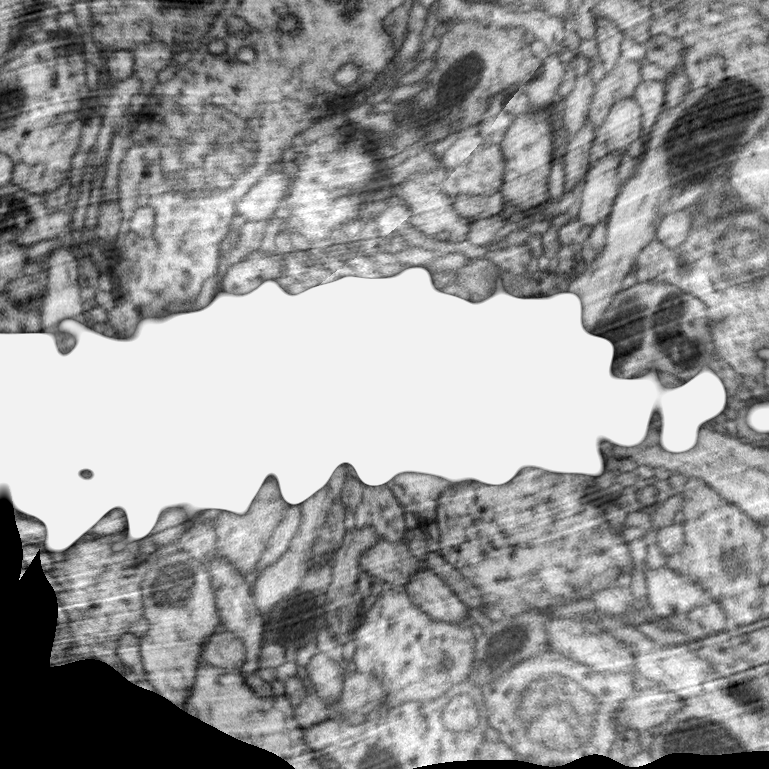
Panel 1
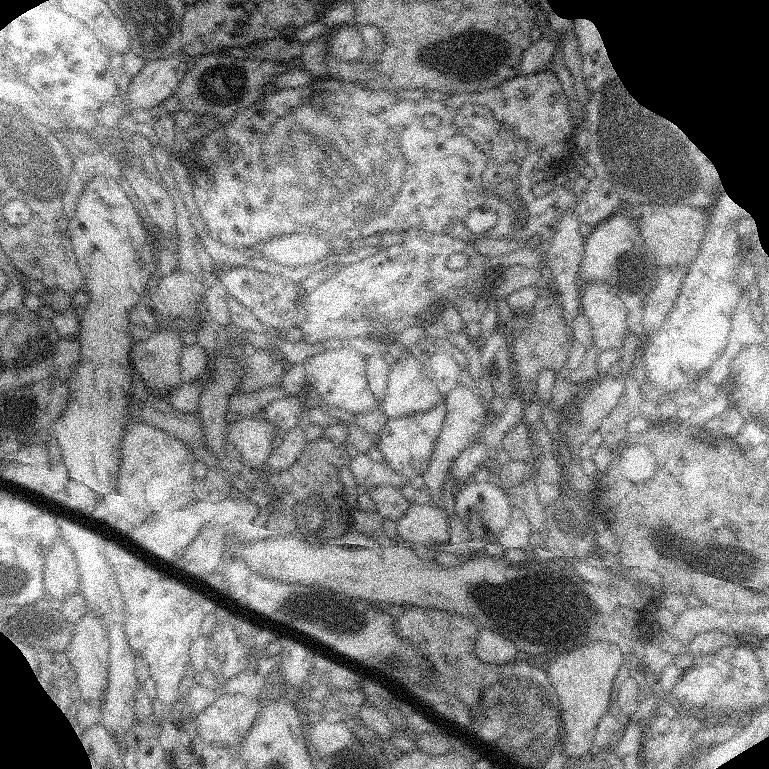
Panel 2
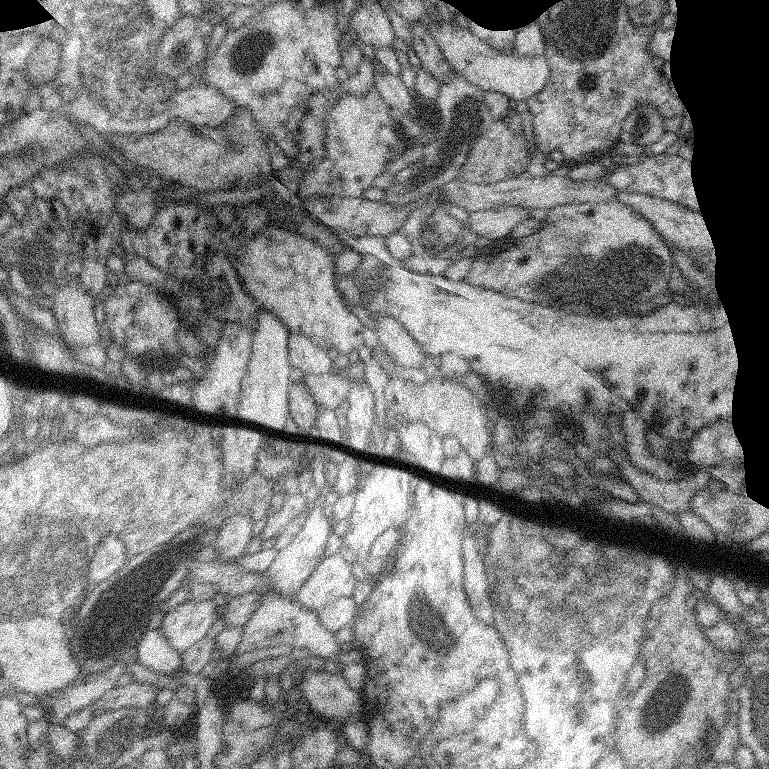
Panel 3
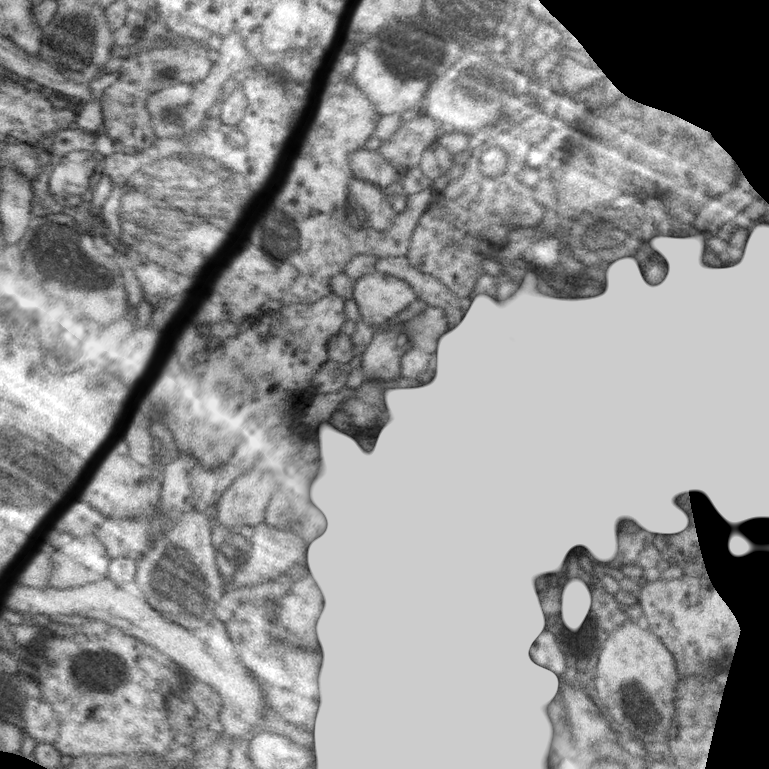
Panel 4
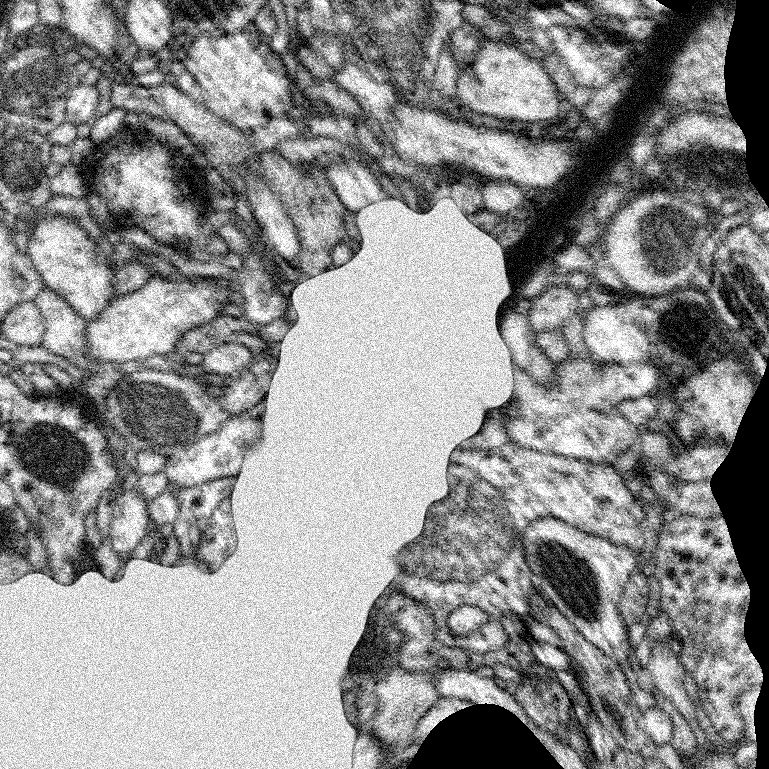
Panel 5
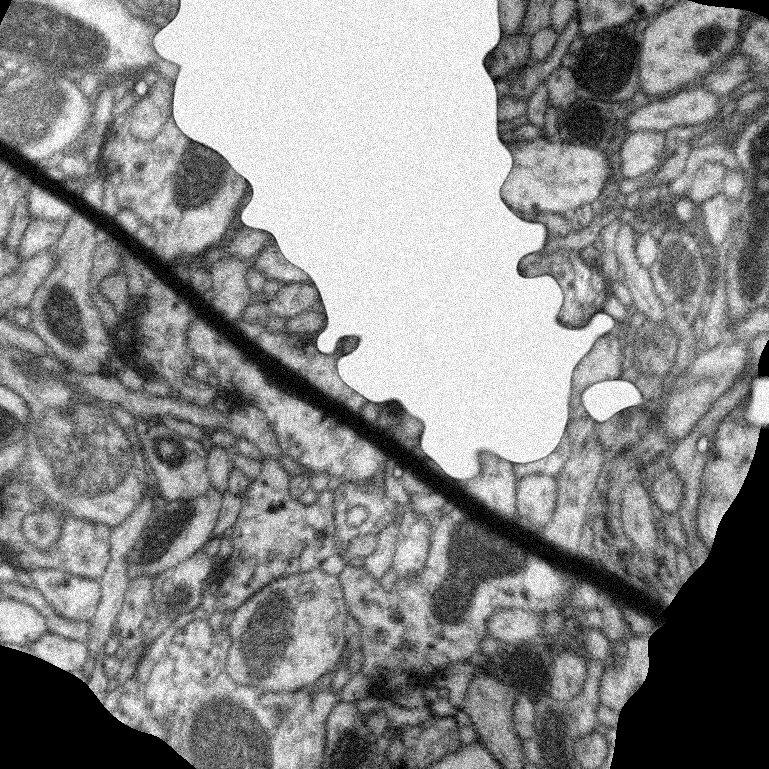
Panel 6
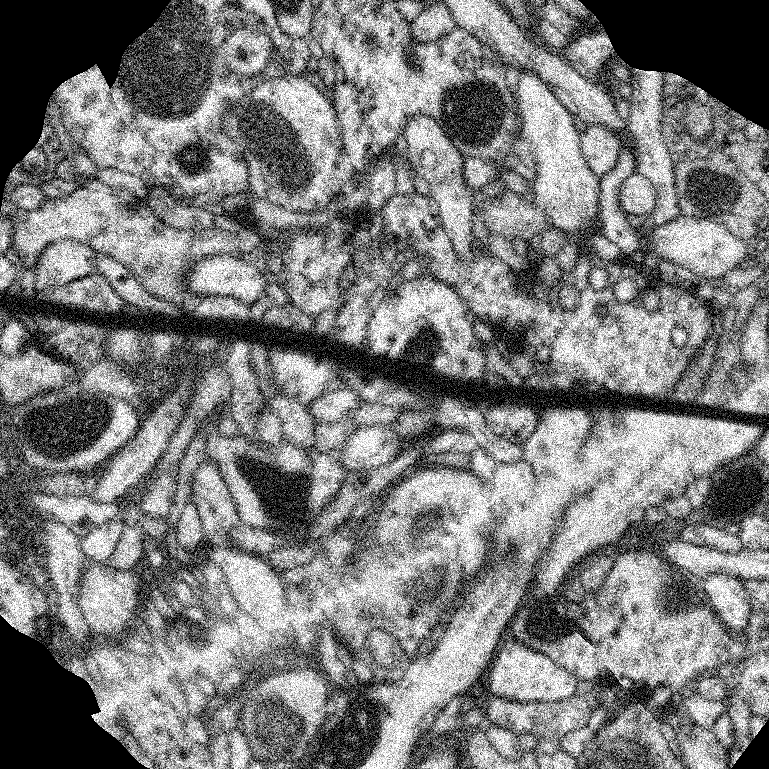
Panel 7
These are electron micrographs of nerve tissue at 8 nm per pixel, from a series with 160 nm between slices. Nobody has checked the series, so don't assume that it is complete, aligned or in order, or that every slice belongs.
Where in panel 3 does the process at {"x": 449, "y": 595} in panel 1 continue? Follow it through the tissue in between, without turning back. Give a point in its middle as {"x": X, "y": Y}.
{"x": 200, "y": 103}

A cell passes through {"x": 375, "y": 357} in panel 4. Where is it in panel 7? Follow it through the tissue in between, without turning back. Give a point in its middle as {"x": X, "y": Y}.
{"x": 514, "y": 417}

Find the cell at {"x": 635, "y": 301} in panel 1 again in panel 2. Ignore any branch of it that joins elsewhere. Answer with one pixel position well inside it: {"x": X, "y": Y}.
{"x": 312, "y": 621}

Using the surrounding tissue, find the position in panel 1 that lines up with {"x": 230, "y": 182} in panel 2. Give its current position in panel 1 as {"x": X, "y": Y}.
{"x": 163, "y": 235}

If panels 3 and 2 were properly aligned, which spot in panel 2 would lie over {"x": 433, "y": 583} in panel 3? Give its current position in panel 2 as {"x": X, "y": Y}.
{"x": 376, "y": 291}

